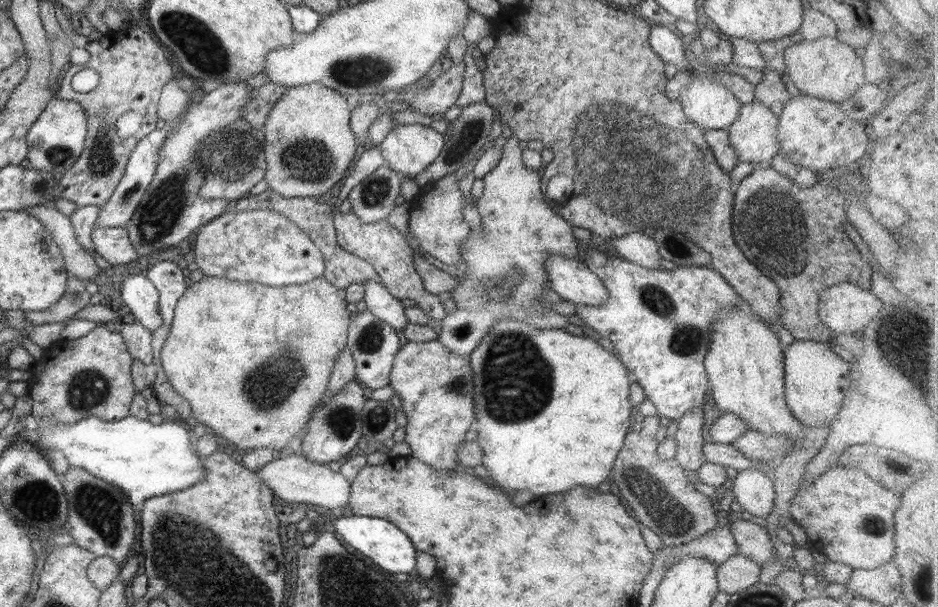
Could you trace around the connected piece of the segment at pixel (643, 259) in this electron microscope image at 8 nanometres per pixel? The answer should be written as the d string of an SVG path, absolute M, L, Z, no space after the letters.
M629 233L619 238L609 238L607 244L613 246L623 259L644 269L660 268L661 256L655 242L643 234Z

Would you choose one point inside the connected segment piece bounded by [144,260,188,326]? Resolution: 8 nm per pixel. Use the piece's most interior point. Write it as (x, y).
(170, 281)

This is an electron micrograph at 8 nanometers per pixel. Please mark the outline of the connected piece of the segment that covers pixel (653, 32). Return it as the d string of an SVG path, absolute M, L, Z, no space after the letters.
M651 23L648 42L653 53L657 54L663 63L673 64L677 71L685 71L688 68L689 62L685 57L681 40L666 27Z

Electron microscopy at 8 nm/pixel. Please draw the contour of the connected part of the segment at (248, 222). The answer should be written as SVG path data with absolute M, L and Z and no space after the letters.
M273 210L225 211L196 233L194 262L203 275L282 287L307 283L324 271L315 244L288 218Z

